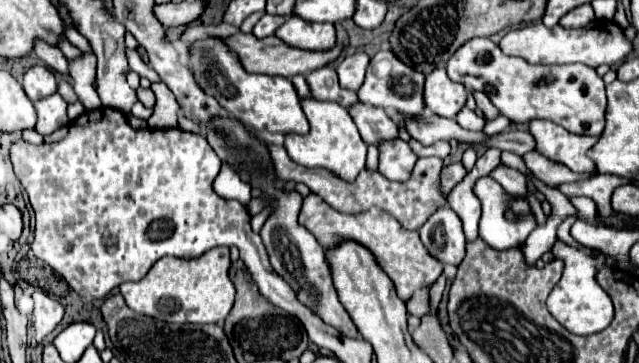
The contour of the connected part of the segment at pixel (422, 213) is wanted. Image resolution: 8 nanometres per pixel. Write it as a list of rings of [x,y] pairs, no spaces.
[[[270,144],[270,152],[272,152],[274,166],[276,166],[280,178],[304,182],[314,194],[324,198],[332,208],[346,212],[346,214],[358,214],[358,212],[364,212],[370,208],[380,208],[380,210],[388,212],[390,216],[394,216],[402,224],[402,228],[418,230],[438,208],[446,206],[446,196],[440,190],[440,172],[442,172],[444,160],[436,158],[436,156],[418,158],[418,162],[412,170],[412,176],[406,182],[392,182],[392,180],[384,178],[378,170],[368,170],[368,168],[364,168],[362,174],[358,174],[354,182],[346,182],[326,168],[304,168],[304,166],[294,164],[290,160],[290,156],[286,154],[284,146]]]

